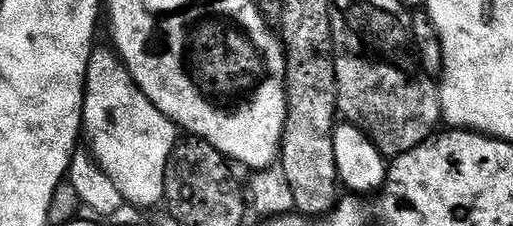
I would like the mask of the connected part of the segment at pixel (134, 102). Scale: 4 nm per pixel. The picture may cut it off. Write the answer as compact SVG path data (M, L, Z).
M93 50L92 60L88 66L88 78L84 85L84 126L83 134L88 139L88 147L94 156L95 162L105 172L107 179L113 183L120 183L128 195L123 202L128 204L131 199L136 199L132 205L136 209L152 209L156 205L152 199L159 195L162 199L164 194L160 191L160 175L166 177L168 166L164 163L164 155L172 155L168 152L168 143L172 141L172 131L177 128L175 123L165 117L157 107L149 101L136 87L136 83L130 77L124 64L111 50Z

